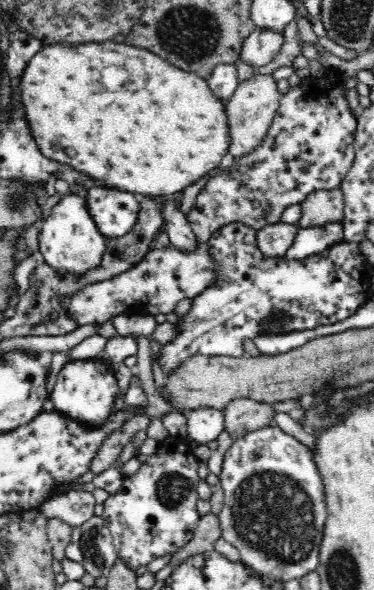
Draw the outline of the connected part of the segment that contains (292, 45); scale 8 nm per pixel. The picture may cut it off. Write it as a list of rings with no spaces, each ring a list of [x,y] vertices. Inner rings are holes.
[[[290,21],[283,31],[283,42],[281,50],[278,55],[270,60],[266,65],[259,68],[254,68],[254,76],[272,76],[272,73],[280,67],[294,67],[294,61],[298,57],[302,57],[302,47],[304,47],[304,39],[299,37],[300,31],[298,31],[297,22]]]

